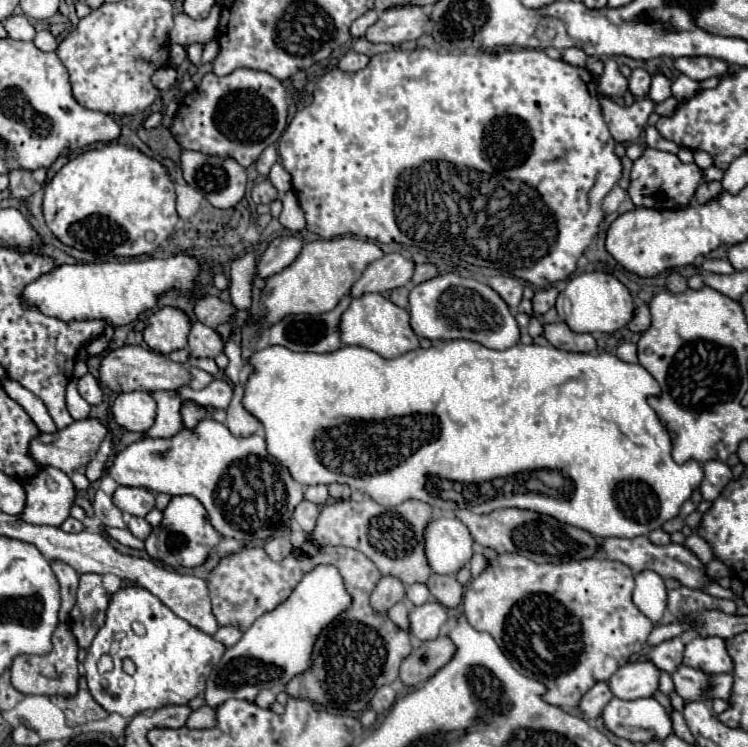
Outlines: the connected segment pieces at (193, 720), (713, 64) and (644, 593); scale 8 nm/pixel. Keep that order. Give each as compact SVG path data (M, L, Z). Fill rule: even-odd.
M207 705L193 711L187 721L189 729L213 729L215 725L217 725L217 713L213 709L209 709Z
M679 57L675 59L675 67L695 81L703 81L709 77L723 77L727 73L727 63L713 57Z
M653 571L637 573L633 603L647 619L651 619L653 623L659 623L663 619L665 605L667 605L667 589L663 579Z

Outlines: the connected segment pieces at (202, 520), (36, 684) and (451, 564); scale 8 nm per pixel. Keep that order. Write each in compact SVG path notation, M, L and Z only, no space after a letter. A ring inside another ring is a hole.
M171 497L171 503L163 515L163 523L145 539L145 551L151 555L151 559L159 559L171 567L197 567L221 541L221 535L213 529L205 507L195 497Z
M67 623L53 633L53 651L47 655L17 655L9 667L11 683L25 695L75 695L77 693L77 643Z
M457 517L431 519L425 527L425 555L435 573L457 573L473 555L473 537Z

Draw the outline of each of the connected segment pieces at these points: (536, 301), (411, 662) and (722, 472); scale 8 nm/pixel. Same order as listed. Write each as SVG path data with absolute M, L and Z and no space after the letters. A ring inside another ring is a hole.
M555 287L537 291L535 297L533 297L533 311L535 311L535 315L543 315L543 313L547 313L547 311L555 305L557 295L559 295L559 291L557 291Z
M437 637L433 641L421 643L421 647L413 649L409 657L401 663L399 679L405 687L417 687L421 681L427 681L441 665L445 665L455 653L455 645L449 637Z
M707 461L703 463L703 471L705 471L705 479L699 491L705 501L715 501L721 495L721 491L729 485L731 469L723 461Z

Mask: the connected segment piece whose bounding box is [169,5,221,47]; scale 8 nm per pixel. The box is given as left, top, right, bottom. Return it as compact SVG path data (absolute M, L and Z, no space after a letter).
M215 5L207 19L195 21L189 15L177 15L175 25L169 31L169 43L179 43L189 47L193 43L209 43L217 37L217 23L219 23L219 7Z

